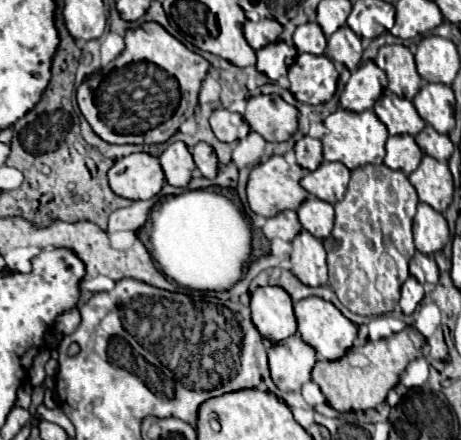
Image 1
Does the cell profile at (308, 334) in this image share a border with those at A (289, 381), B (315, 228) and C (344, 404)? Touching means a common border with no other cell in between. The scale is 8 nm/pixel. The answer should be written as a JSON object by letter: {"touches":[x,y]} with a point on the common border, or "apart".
{"A":{"touches":[308,344]},"B":"apart","C":{"touches":[338,357]}}

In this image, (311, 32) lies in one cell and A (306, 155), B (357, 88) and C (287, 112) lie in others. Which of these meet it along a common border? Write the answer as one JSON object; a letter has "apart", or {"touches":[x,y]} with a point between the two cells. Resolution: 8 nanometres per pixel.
{"A":"apart","B":"apart","C":"apart"}

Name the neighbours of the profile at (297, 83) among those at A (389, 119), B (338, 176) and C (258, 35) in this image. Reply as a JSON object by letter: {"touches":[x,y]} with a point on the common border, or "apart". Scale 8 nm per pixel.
{"A":"apart","B":"apart","C":"apart"}

